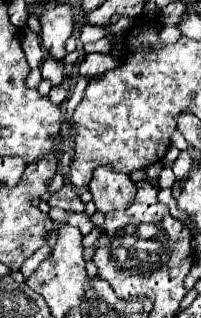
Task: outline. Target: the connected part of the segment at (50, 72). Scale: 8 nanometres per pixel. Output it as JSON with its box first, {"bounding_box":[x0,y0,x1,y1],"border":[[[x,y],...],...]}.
{"bounding_box":[42,57,64,85],"border":[[[46,57],[46,61],[42,63],[42,77],[48,79],[52,85],[60,85],[62,79],[64,79],[60,63],[52,61],[52,57]]]}

